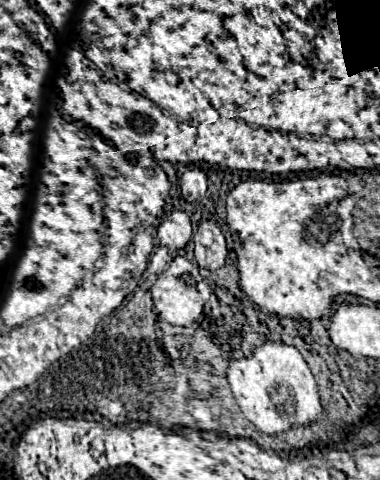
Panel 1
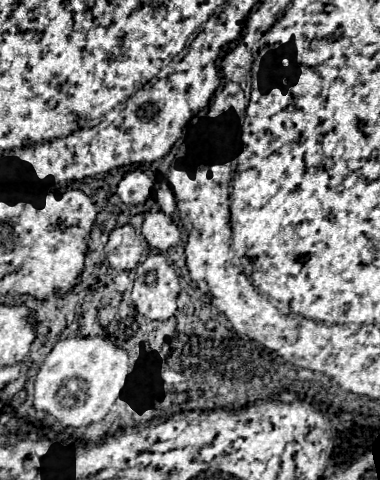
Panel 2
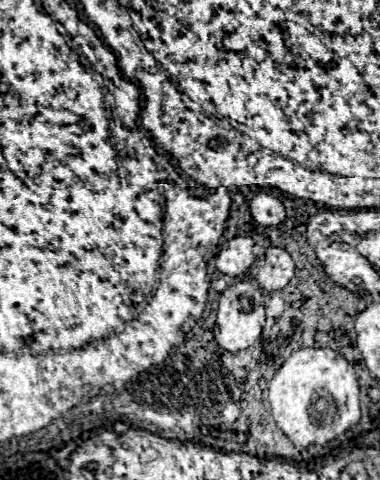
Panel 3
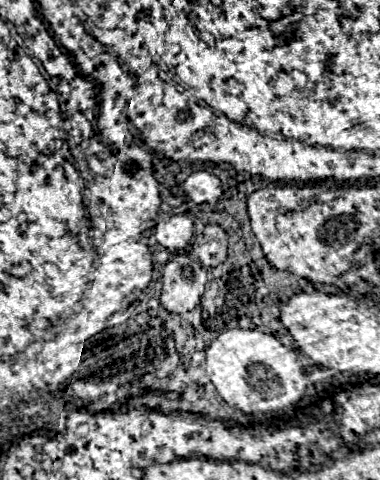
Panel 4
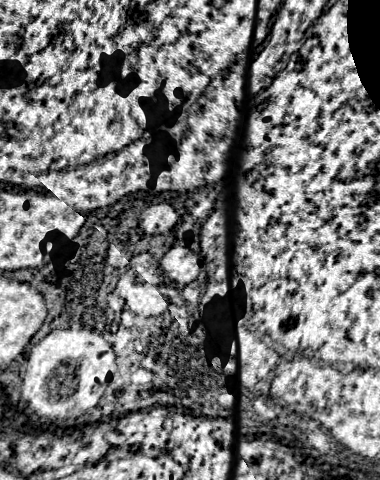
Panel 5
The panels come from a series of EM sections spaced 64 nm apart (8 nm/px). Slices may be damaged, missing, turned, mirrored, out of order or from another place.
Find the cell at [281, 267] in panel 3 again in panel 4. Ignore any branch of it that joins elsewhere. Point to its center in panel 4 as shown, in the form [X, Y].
[211, 247]

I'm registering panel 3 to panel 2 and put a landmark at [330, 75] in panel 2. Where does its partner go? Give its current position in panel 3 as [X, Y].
[27, 115]

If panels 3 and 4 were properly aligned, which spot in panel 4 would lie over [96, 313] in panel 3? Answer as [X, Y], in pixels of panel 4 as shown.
[24, 324]

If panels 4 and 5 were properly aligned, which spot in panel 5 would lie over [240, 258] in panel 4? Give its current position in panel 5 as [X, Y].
[87, 261]

